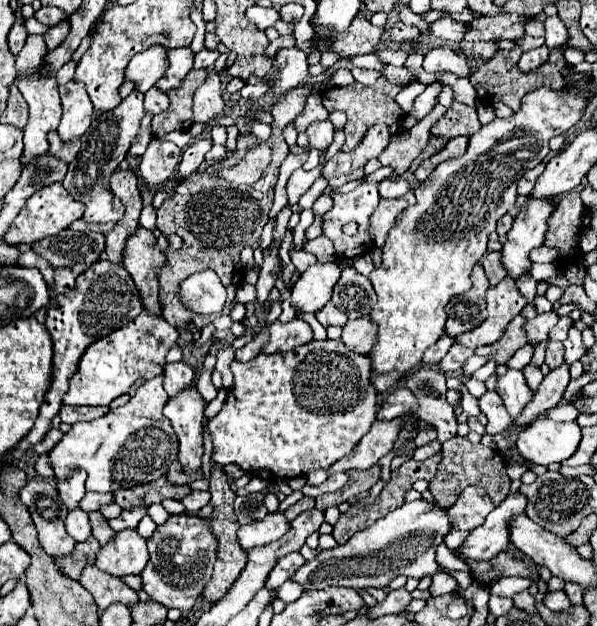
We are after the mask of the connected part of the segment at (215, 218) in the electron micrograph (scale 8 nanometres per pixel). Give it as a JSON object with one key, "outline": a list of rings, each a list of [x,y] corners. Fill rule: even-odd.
{"outline":[[[303,83],[303,85],[299,85],[299,89],[287,91],[285,95],[281,95],[279,99],[273,101],[273,105],[271,105],[271,115],[273,115],[271,137],[267,139],[267,145],[271,147],[271,163],[257,183],[231,185],[231,183],[225,183],[221,179],[211,177],[209,171],[205,171],[201,175],[195,171],[189,177],[177,179],[177,183],[173,187],[173,197],[167,199],[157,209],[157,229],[167,239],[171,233],[175,233],[183,239],[183,247],[179,251],[167,247],[167,251],[165,251],[167,265],[161,269],[161,275],[159,275],[159,301],[163,305],[163,317],[171,325],[185,327],[189,321],[193,321],[197,327],[203,327],[203,319],[199,315],[187,313],[185,307],[179,305],[179,291],[177,291],[179,283],[193,273],[213,269],[219,275],[221,283],[225,285],[229,299],[233,301],[235,289],[243,281],[243,275],[245,275],[245,269],[239,261],[239,253],[243,251],[247,241],[257,243],[261,239],[261,231],[267,225],[267,219],[269,219],[267,215],[273,205],[273,187],[279,177],[279,167],[289,153],[289,147],[281,135],[283,127],[287,123],[291,123],[291,119],[303,111],[305,99],[311,93],[313,93],[313,85]]]}

